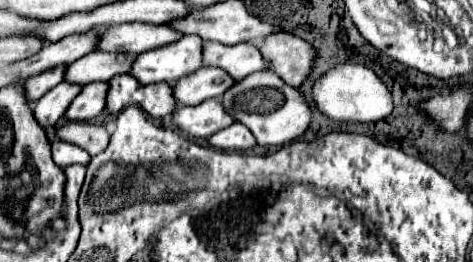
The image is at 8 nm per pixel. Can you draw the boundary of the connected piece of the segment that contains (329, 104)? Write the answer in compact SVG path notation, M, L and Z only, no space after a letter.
M334 65L312 85L314 105L322 115L332 121L344 123L370 123L380 121L392 113L392 97L388 87L376 77L376 73L364 65Z

